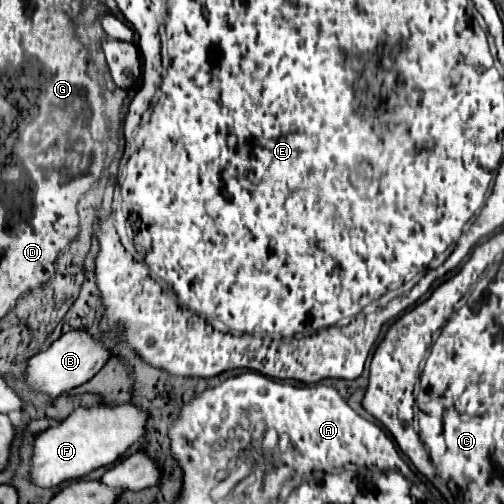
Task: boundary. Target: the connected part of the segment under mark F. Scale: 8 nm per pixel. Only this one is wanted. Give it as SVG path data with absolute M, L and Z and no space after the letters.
M132 404L118 406L92 406L90 410L78 408L58 426L48 428L34 436L32 460L28 470L28 482L40 488L54 488L66 480L78 480L94 468L112 464L132 444L144 436L146 414Z

